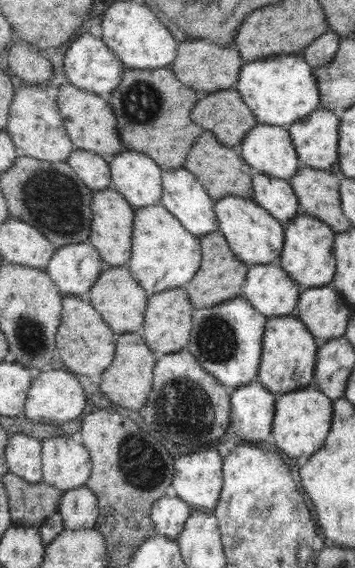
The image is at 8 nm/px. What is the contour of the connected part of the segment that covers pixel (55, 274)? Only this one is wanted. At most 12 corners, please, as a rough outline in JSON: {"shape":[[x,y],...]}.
{"shape":[[92,243],[57,248],[46,270],[87,297],[110,266]]}

